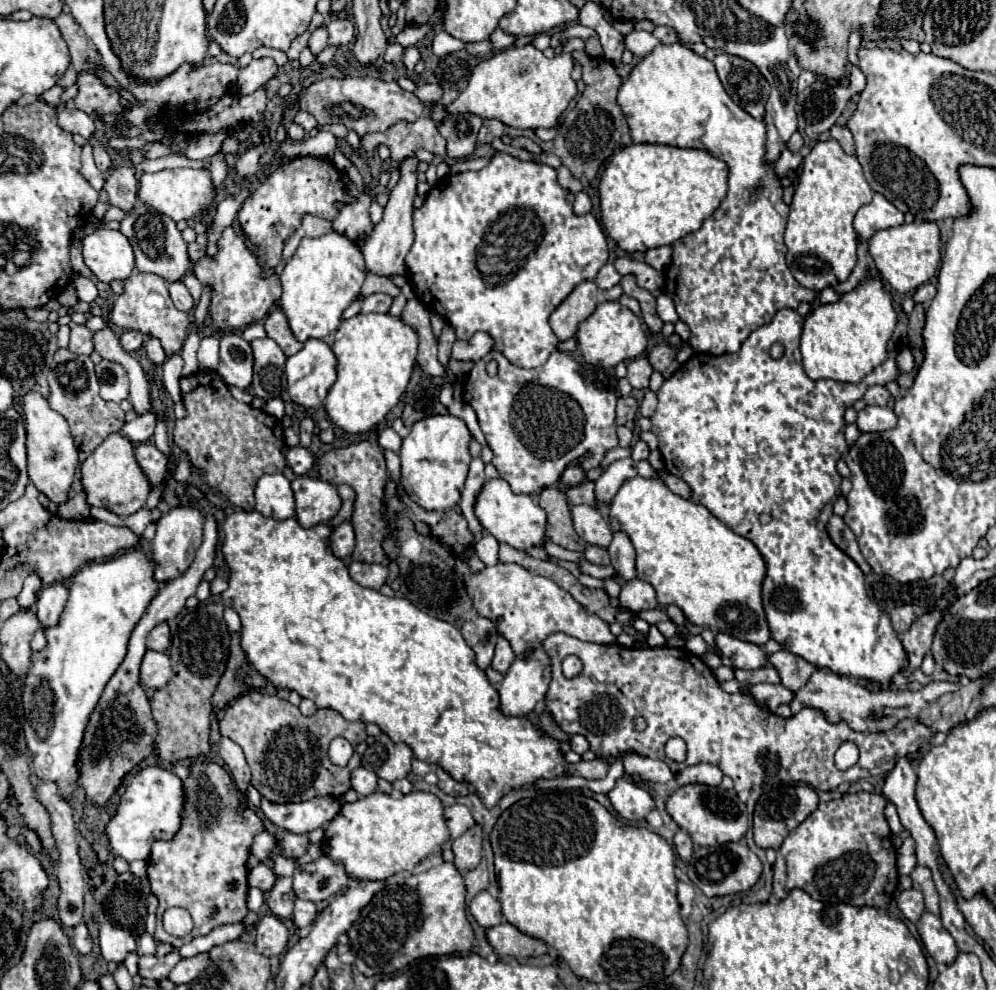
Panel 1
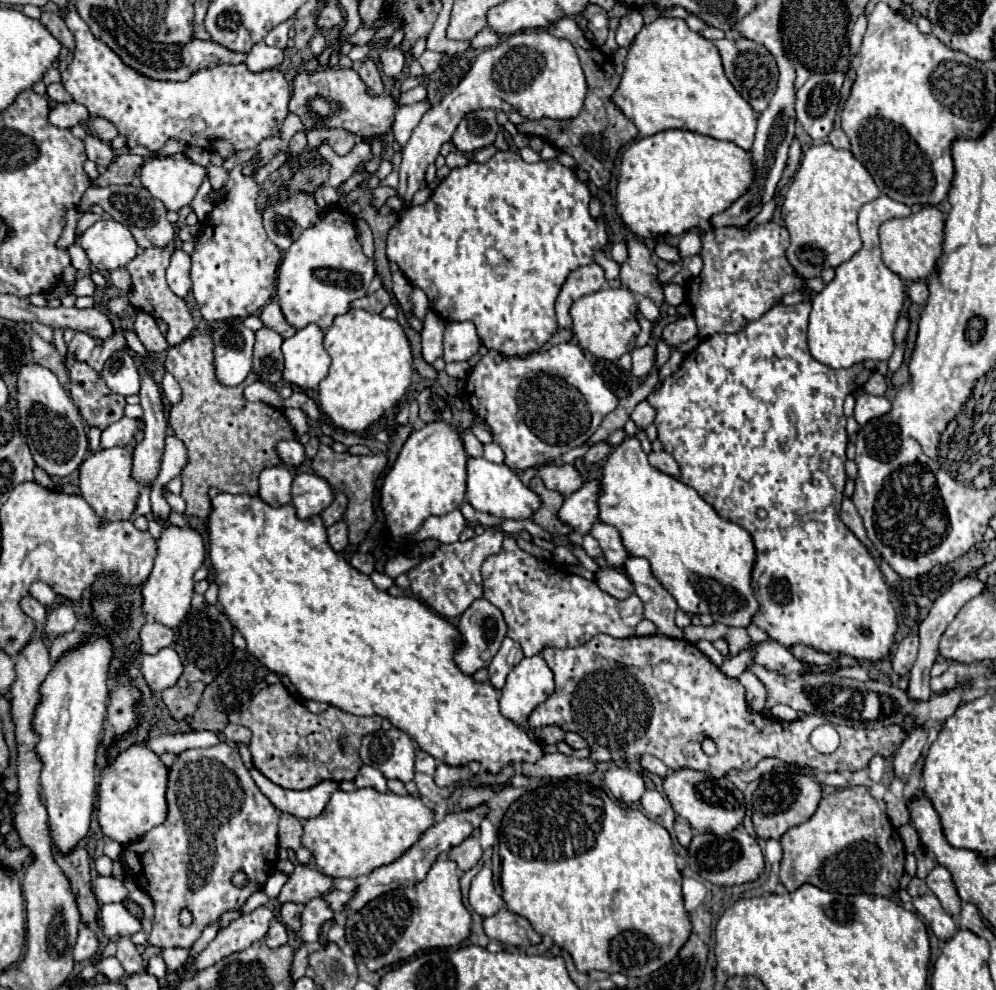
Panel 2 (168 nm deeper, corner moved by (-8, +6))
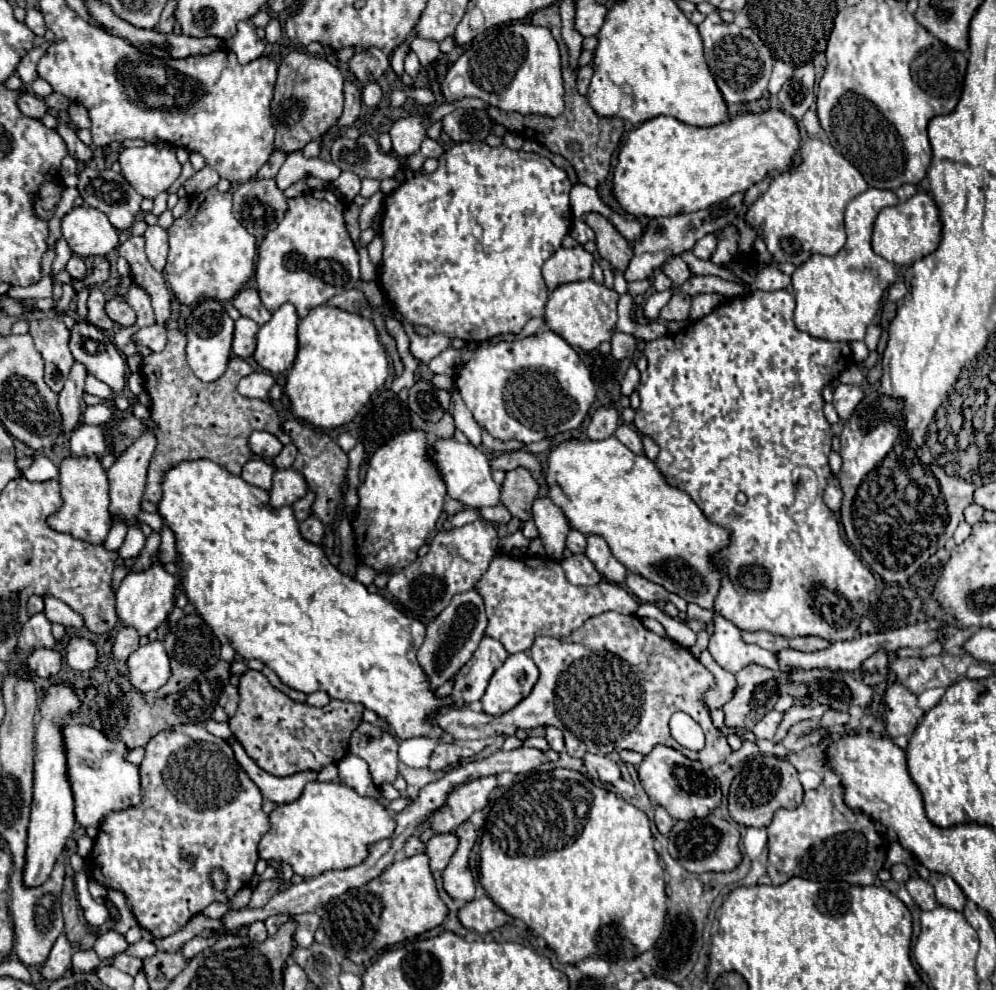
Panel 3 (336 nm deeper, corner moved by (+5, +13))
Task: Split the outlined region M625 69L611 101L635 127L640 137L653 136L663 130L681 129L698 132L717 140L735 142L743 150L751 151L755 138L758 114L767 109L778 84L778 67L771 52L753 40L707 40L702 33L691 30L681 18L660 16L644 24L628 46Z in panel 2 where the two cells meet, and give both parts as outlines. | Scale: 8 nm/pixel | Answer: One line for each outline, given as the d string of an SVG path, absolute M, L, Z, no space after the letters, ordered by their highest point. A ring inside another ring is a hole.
M660 16L653 22L644 24L631 41L628 50L627 60L624 62L625 69L620 76L617 90L611 96L611 101L635 124L640 137L653 136L663 130L691 130L717 140L735 142L743 150L751 151L758 114L729 82L714 41L707 40L702 33L697 34L691 30L684 19Z
M723 37L715 40L714 44L719 49L725 74L735 91L743 97L755 113L762 114L777 89L778 67L775 57L763 44L744 37L737 38L737 40L727 40Z

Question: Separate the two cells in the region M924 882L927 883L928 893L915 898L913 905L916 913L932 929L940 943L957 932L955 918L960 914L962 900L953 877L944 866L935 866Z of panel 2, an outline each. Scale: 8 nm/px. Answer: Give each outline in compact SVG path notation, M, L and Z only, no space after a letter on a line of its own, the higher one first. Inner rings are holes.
M935 866L925 877L928 891L935 894L941 901L941 907L952 917L957 918L962 908L962 900L959 897L953 877L944 866Z
M928 891L925 896L915 898L913 905L916 913L924 919L927 926L939 938L939 943L948 940L957 932L958 925L955 918L941 907L941 901L932 892Z

